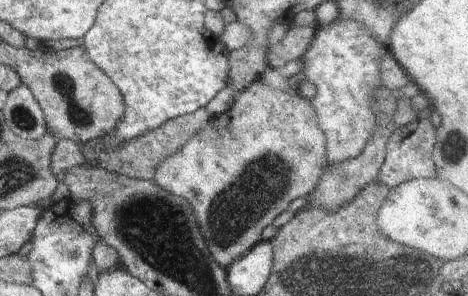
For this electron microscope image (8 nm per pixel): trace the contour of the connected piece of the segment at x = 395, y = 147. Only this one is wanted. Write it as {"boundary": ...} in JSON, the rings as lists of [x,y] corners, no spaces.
{"boundary":[[[427,119],[414,120],[403,127],[396,127],[387,142],[387,151],[379,172],[379,182],[388,188],[397,187],[412,179],[436,178],[436,167],[432,160],[434,145],[437,141],[437,130]]]}

